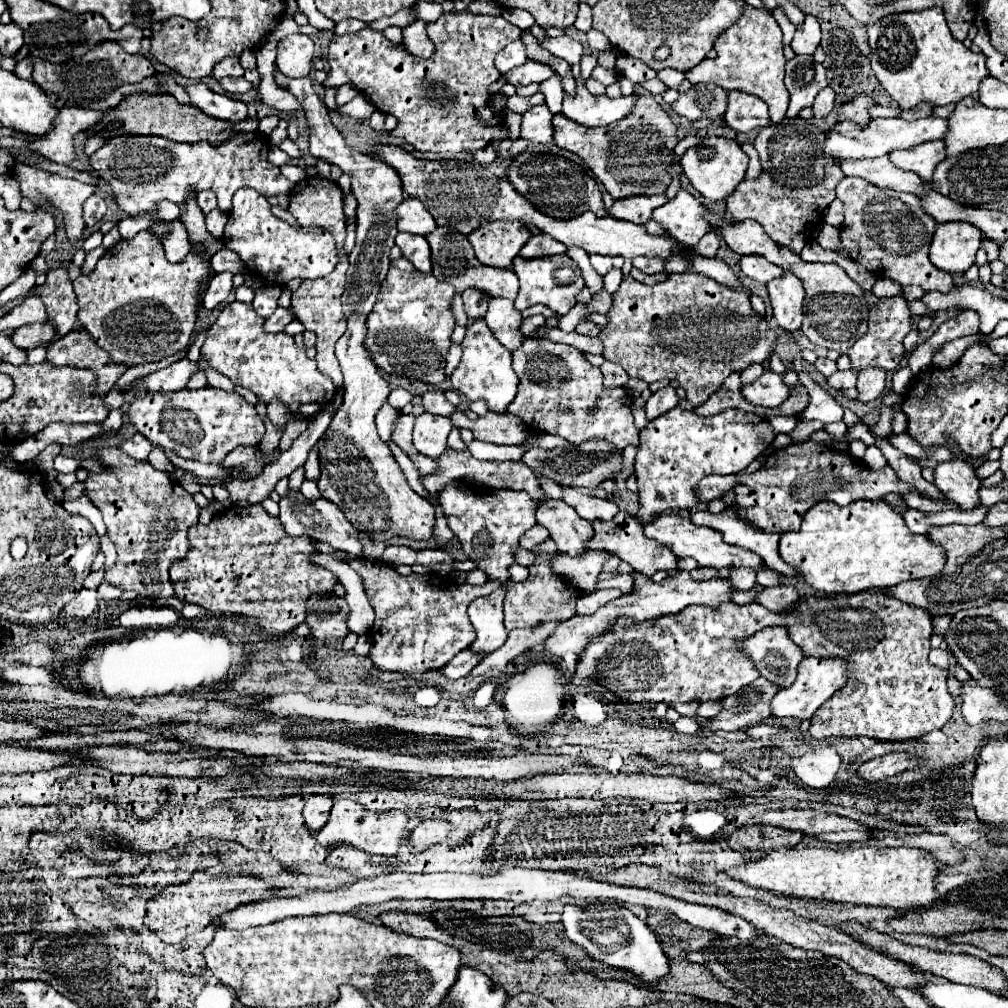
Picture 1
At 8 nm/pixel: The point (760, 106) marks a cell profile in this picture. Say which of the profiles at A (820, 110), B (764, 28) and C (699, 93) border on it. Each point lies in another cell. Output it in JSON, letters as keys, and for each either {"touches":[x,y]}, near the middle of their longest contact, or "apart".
{"A":"apart","B":{"touches":[757,97]},"C":{"touches":[726,104]}}

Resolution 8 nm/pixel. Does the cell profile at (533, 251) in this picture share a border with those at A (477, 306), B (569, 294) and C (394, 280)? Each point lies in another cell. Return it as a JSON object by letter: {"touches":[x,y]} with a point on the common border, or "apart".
{"A":"apart","B":{"touches":[541,256]},"C":"apart"}

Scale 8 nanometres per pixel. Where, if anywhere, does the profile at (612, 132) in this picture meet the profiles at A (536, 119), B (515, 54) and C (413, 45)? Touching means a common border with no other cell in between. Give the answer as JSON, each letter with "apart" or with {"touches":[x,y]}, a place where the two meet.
{"A":{"touches":[553,128]},"B":"apart","C":"apart"}

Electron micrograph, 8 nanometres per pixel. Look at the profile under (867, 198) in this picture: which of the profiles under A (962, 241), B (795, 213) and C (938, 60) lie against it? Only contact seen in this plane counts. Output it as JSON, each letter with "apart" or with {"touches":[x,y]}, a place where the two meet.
{"A":{"touches":[929,256]},"B":{"touches":[837,184]},"C":"apart"}

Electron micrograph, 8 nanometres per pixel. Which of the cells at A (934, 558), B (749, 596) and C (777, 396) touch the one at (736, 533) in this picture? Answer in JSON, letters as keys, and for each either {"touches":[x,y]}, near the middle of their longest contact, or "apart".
{"A":{"touches":[782,559]},"B":"apart","C":"apart"}

